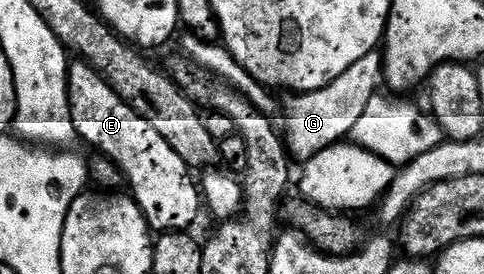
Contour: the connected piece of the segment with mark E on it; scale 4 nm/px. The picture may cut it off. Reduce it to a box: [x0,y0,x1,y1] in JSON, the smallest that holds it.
[67,60,201,232]

